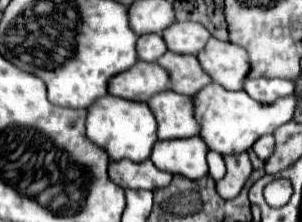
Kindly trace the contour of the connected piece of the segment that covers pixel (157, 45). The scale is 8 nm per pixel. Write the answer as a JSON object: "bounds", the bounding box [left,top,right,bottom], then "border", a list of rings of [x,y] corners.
{"bounds":[137,35,167,61],"border":[[[145,35],[145,37],[139,37],[137,41],[137,55],[143,59],[143,61],[157,61],[161,55],[167,53],[167,43],[163,41],[161,35]]]}

